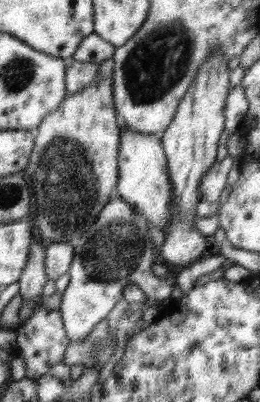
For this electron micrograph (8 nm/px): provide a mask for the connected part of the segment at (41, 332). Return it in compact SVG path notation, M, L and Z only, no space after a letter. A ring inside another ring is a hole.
M37 308L35 314L31 315L23 324L19 325L16 330L16 351L23 361L25 361L25 369L27 369L26 377L34 379L41 377L47 373L51 366L63 360L69 337L65 333L61 312L57 308L41 309Z

